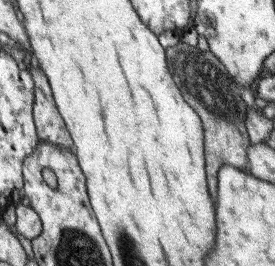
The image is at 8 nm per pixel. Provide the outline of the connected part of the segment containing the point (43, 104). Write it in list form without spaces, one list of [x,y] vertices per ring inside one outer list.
[[[28,64],[27,67],[26,70],[30,72],[30,78],[34,80],[35,84],[33,117],[40,142],[46,141],[55,145],[68,147],[74,153],[73,138],[70,136],[64,119],[60,116],[57,109],[47,77],[40,66],[36,69]]]

